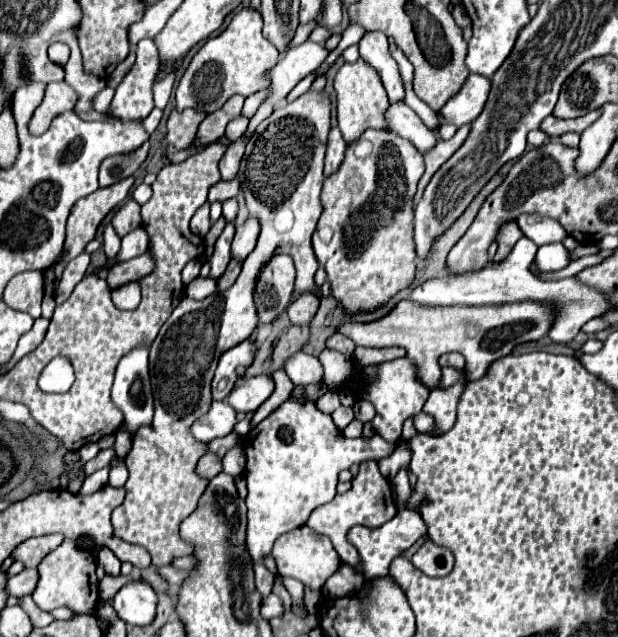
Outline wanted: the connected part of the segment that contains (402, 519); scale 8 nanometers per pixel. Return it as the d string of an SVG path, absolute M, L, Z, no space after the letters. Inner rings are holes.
M402 509L396 513L394 519L390 519L388 523L384 523L378 529L366 529L366 527L354 527L350 531L350 541L356 545L358 555L360 555L360 563L354 567L366 581L378 579L388 575L388 567L392 563L394 557L398 557L402 551L406 551L410 545L416 543L416 539L420 539L422 535L426 535L426 523L424 519L416 513L416 511L408 511Z

